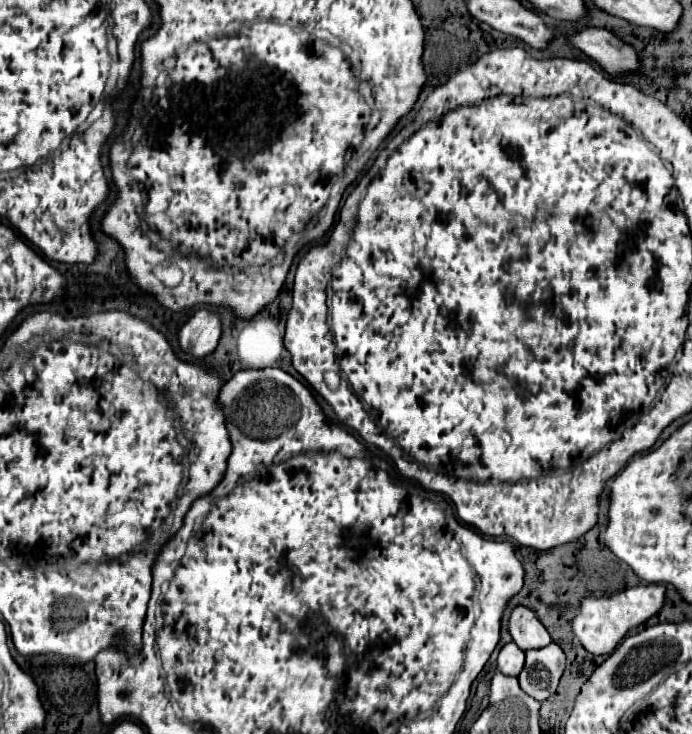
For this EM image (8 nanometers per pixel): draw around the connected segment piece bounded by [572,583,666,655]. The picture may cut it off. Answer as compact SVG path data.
M636 585L630 587L626 591L620 591L612 597L584 597L580 601L578 613L572 619L572 631L578 637L578 641L582 643L582 647L592 653L592 655L610 655L616 645L622 641L622 637L626 635L628 629L644 623L648 617L656 615L664 603L664 585Z

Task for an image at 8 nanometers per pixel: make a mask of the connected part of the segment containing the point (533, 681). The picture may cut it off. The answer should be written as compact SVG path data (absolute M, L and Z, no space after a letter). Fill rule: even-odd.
M556 643L526 651L526 663L518 675L520 687L534 699L544 701L554 691L566 667L566 657Z

